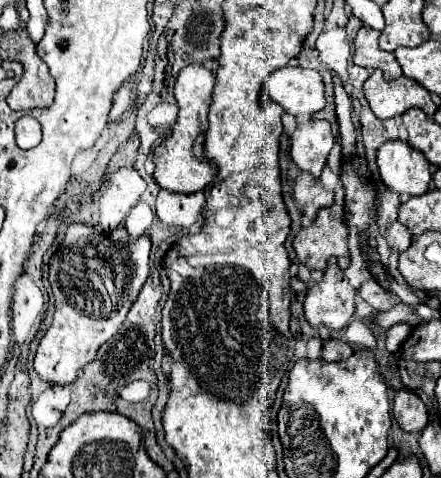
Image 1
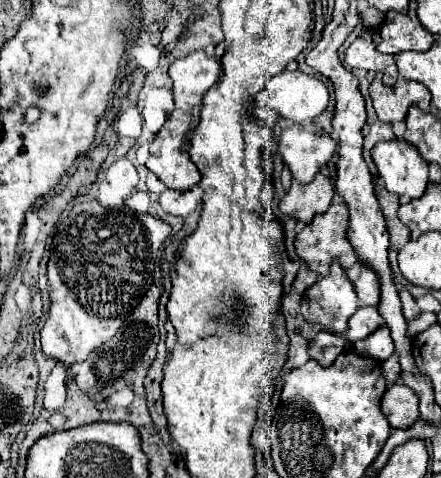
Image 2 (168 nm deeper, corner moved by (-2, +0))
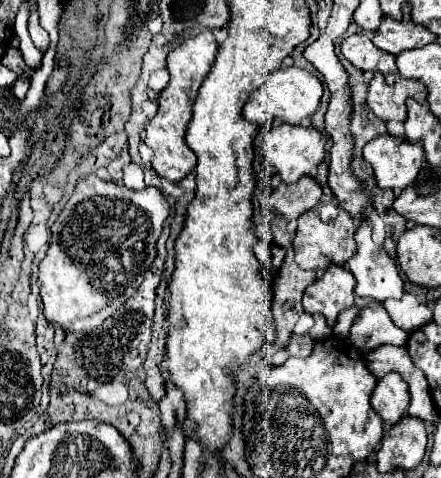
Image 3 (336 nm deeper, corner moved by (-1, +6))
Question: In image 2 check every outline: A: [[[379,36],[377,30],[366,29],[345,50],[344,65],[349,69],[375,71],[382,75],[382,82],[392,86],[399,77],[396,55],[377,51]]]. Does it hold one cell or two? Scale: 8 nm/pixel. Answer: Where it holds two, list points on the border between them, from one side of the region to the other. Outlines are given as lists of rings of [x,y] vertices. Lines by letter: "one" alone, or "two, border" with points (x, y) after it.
A: one

